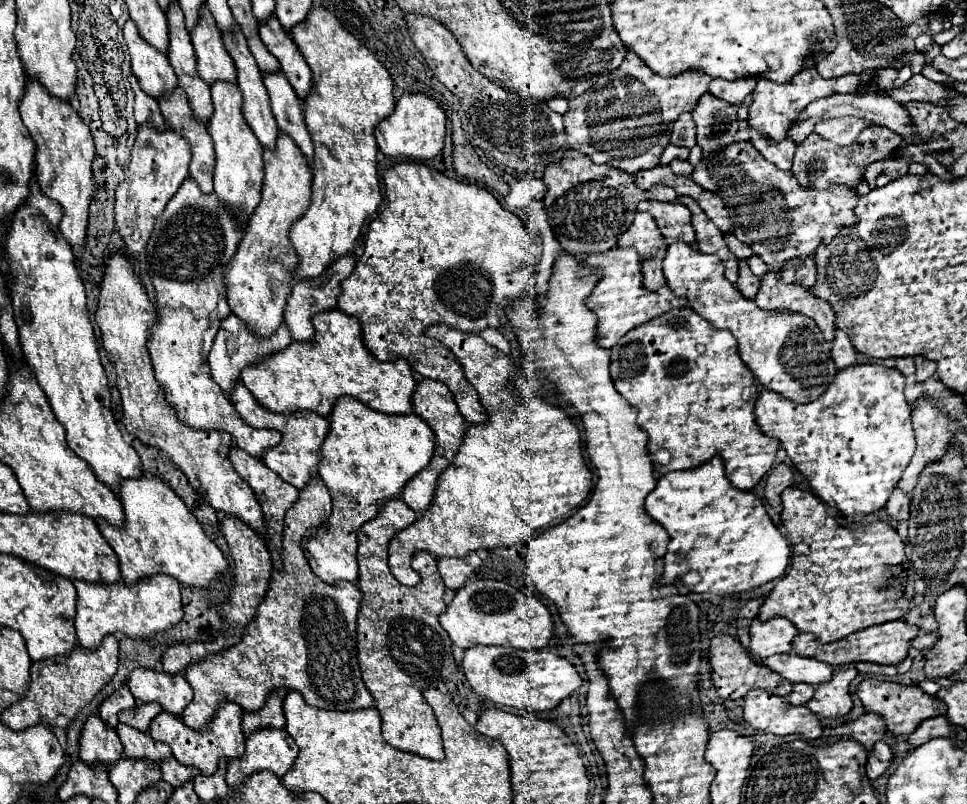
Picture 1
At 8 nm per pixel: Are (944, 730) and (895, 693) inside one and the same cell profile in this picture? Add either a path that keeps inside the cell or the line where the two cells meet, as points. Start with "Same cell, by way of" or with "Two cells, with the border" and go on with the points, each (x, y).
Two cells, with the border (909, 735), (912, 734), (915, 730), (917, 730), (917, 728), (925, 720), (936, 718), (939, 716), (946, 716)

